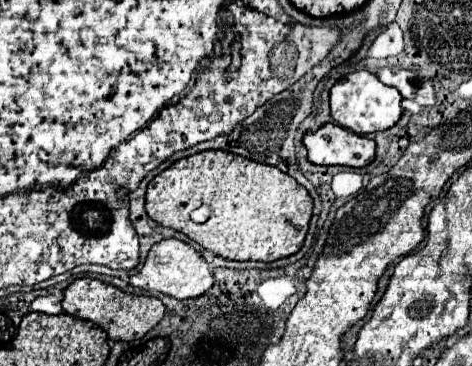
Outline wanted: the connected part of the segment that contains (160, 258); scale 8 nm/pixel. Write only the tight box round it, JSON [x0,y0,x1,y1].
[129,238,213,300]

